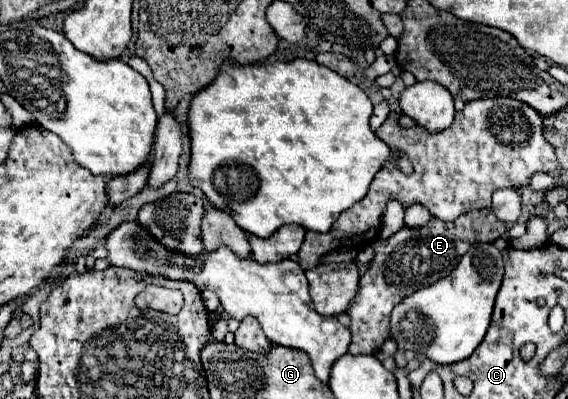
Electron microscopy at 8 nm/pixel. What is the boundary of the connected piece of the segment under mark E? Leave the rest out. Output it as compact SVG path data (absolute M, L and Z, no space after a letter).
M490 208L470 210L458 216L454 222L444 222L430 218L422 228L402 228L390 238L376 238L372 242L374 258L360 278L360 292L348 306L348 316L352 318L350 332L350 352L352 354L372 354L390 336L390 312L406 296L418 288L430 286L440 278L446 278L452 268L460 262L464 252L474 242L494 242L506 234L506 224L500 222Z

